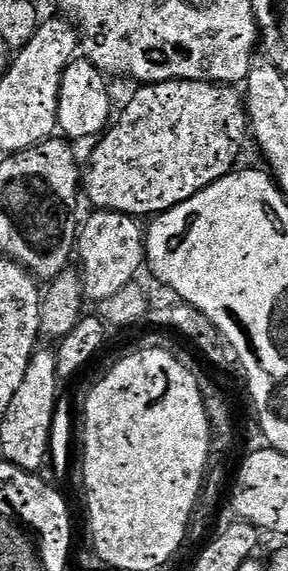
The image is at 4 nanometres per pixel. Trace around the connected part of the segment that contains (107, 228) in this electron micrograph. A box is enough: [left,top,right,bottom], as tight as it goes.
[76,210,146,302]

